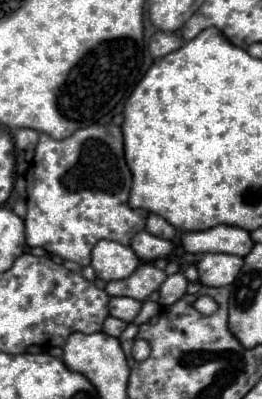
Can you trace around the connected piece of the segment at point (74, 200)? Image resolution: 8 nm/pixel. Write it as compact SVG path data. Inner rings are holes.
M92 124L76 130L70 138L54 140L48 134L40 134L40 142L34 154L32 166L32 190L28 194L28 214L26 224L26 244L40 246L62 260L72 260L80 266L90 266L92 248L98 240L114 240L124 246L130 244L134 234L146 228L146 210L132 210L128 206L128 194L132 186L132 174L124 160L122 130L116 124Z

